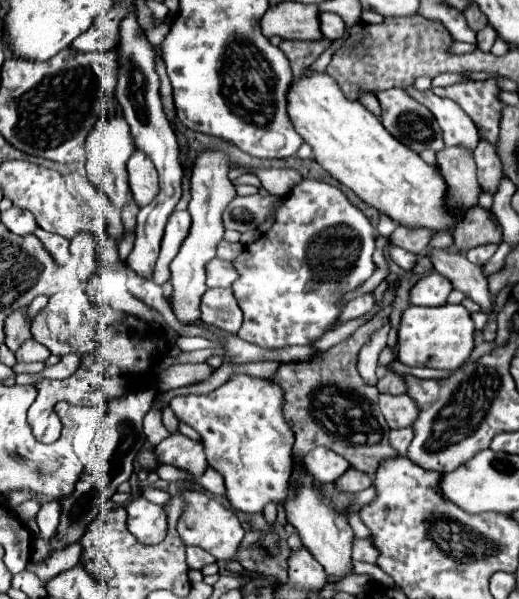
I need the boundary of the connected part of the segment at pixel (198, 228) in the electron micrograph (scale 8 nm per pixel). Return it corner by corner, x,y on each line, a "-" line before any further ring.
213,150
203,152
193,166
191,202
189,202
189,214
193,218
193,226
191,226
189,236
185,238
179,254
171,262
171,280
173,280
173,288
175,288
171,308
173,308
175,316
185,324
193,324
201,316
199,307
201,297
207,290
205,264
207,264
207,260
215,258
215,246
223,238
223,232
225,232
223,212
225,212
227,204
237,196
235,186
227,178
227,172
229,172
227,156
223,152
213,152

